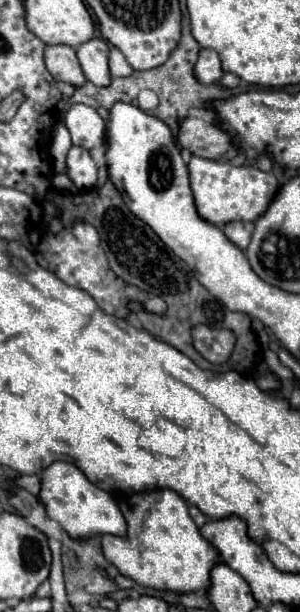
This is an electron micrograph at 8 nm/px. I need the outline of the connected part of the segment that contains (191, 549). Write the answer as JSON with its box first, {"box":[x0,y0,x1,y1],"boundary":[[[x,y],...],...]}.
{"box":[102,489,218,593],"boundary":[[[154,489],[140,493],[140,503],[132,503],[138,493],[130,495],[128,505],[120,511],[128,523],[128,535],[102,535],[104,557],[132,581],[162,591],[188,593],[210,587],[210,569],[218,563],[216,549],[200,535],[188,515],[188,503],[172,489]]]}

